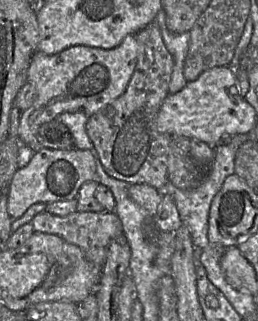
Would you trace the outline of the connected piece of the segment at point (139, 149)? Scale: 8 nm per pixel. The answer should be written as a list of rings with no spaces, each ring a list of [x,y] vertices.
[[[152,22],[136,34],[138,61],[125,92],[88,117],[86,132],[105,172],[129,184],[148,184],[163,191],[168,184],[168,155],[172,136],[157,129],[157,116],[169,93],[175,65],[159,26]]]

